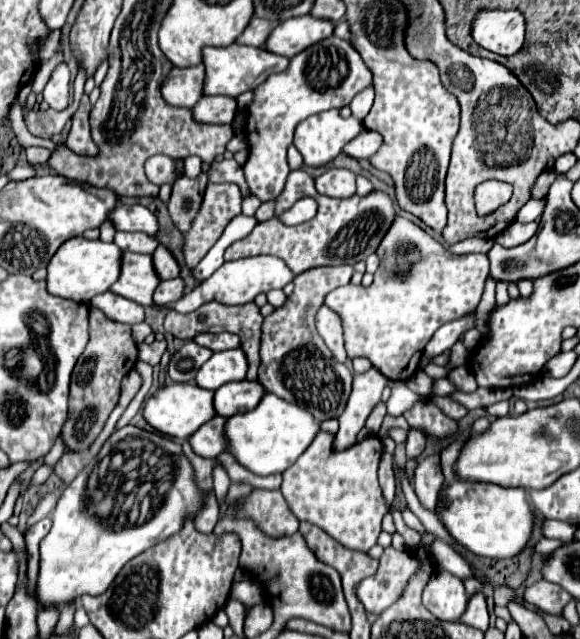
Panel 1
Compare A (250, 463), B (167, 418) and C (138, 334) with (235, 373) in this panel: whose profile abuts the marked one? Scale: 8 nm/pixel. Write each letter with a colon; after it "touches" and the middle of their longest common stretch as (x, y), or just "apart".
A: apart
B: touches (203, 387)
C: apart

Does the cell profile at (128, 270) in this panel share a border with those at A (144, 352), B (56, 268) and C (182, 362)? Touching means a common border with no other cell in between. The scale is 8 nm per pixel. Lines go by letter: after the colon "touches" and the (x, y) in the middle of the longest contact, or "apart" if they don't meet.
A: apart
B: touches (119, 270)
C: apart

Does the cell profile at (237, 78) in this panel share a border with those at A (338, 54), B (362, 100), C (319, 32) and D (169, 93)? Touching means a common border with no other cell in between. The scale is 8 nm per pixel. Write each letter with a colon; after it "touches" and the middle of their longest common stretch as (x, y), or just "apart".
A: touches (272, 74)
B: apart
C: touches (276, 54)
D: touches (204, 78)

